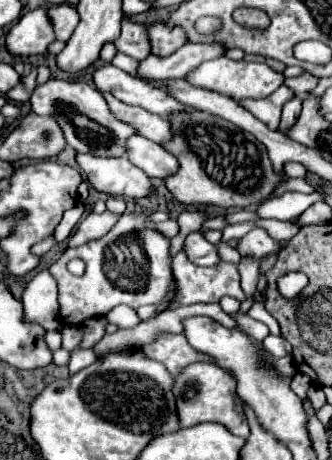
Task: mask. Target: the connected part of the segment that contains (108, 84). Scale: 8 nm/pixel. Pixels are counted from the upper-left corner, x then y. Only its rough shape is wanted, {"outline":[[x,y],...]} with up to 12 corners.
{"outline":[[112,64],[92,80],[124,104],[160,116],[178,110],[178,100]]}

